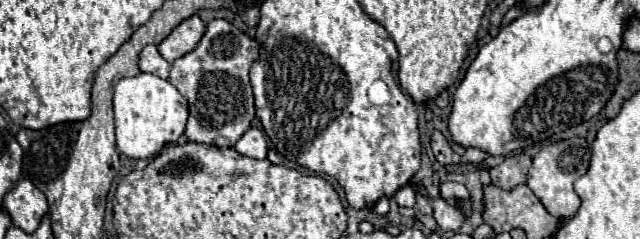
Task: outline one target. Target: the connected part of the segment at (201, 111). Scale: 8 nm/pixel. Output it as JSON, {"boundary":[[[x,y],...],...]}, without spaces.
{"boundary":[[[217,18],[209,22],[199,46],[173,62],[169,82],[189,102],[189,122],[185,128],[189,142],[233,148],[243,132],[251,128],[255,104],[249,84],[249,68],[257,58],[259,42],[231,22]]]}

